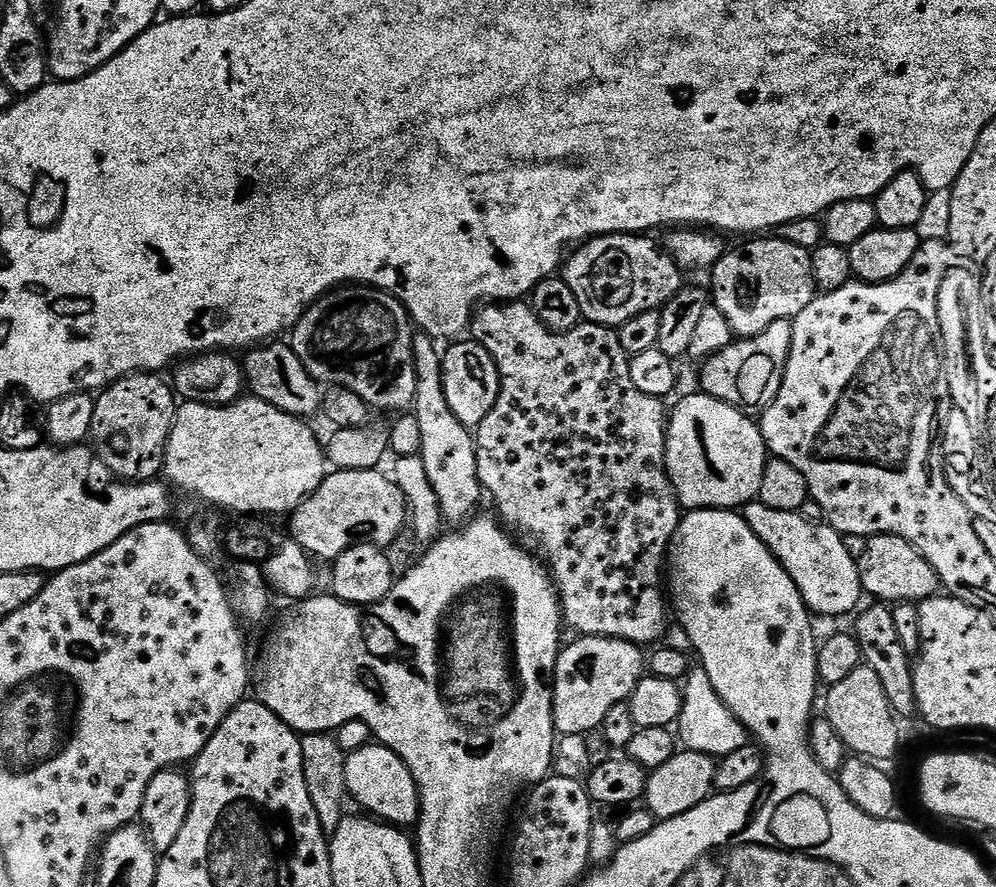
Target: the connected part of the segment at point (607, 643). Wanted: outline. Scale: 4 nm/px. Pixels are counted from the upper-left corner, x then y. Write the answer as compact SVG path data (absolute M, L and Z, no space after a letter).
M580 636L561 651L556 663L556 678L552 681L552 705L557 733L583 736L603 725L606 713L616 704L623 704L631 696L646 672L646 652L641 645L625 640L608 640L604 636Z

